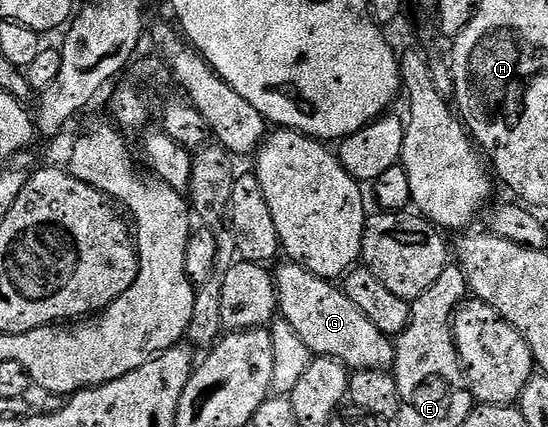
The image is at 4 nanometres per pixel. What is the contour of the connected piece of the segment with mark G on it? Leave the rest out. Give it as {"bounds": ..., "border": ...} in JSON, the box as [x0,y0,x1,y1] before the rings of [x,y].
{"bounds":[274,262,396,370],"border":[[[284,262],[280,269],[275,270],[274,279],[279,315],[294,326],[298,338],[306,342],[309,353],[328,356],[349,370],[391,369],[392,359],[396,356],[393,341],[382,334],[382,330],[378,330],[378,326],[374,326],[374,322],[370,322],[370,318],[366,318],[333,281],[324,280],[301,264],[291,262]]]}

